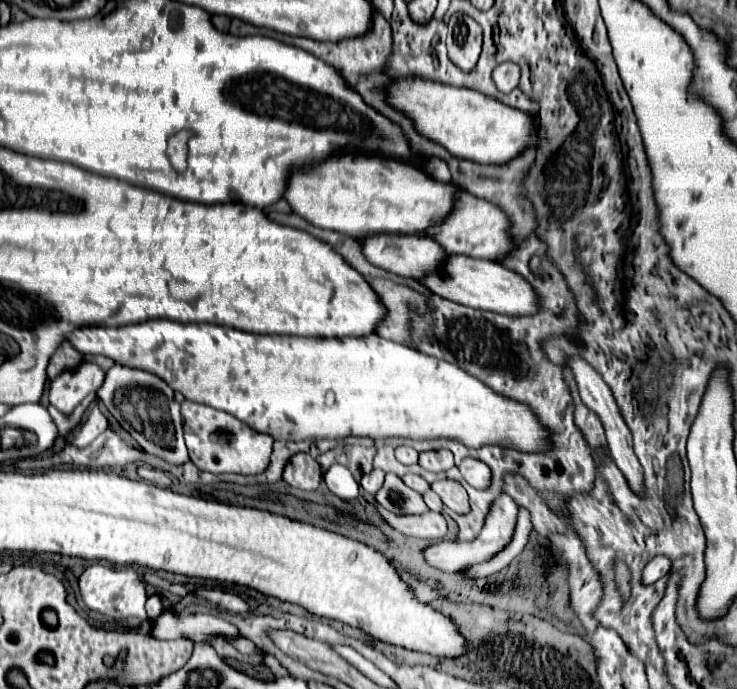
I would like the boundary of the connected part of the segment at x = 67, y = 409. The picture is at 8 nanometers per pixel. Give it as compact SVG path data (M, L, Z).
M83 361L73 371L63 371L49 385L49 403L61 413L71 413L89 393L95 393L105 379L105 373L95 365Z

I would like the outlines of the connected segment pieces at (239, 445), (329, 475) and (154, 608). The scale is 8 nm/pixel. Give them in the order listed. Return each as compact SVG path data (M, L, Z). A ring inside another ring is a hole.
M183 401L181 415L183 415L185 443L189 449L189 457L201 471L257 475L267 469L273 447L271 435L251 429L247 423L235 419L225 411L217 411L213 407L191 401Z
M339 463L331 465L331 469L323 475L323 479L325 479L329 491L333 495L337 495L339 499L353 501L359 495L359 483L355 483L351 473L343 465L339 465Z
M151 595L151 597L146 601L145 608L147 613L149 613L149 619L155 619L155 617L163 611L161 597L159 597L159 595Z

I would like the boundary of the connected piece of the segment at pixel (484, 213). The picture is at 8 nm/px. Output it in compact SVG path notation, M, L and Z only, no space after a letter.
M457 191L455 193L455 205L451 213L431 229L427 229L427 237L437 241L443 251L449 255L469 255L477 259L489 259L489 261L499 261L503 253L509 253L513 249L511 235L507 235L509 221L507 215L497 209L497 205L489 205L489 201L477 199L467 191Z

